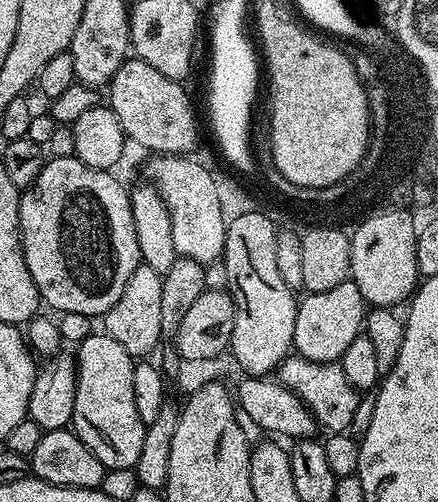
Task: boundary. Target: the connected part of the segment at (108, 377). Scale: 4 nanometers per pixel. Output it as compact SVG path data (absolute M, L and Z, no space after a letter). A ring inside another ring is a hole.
M104 334L88 336L75 348L77 385L75 386L75 410L72 431L95 458L106 468L135 468L139 450L143 450L146 425L135 410L133 389L134 357Z

